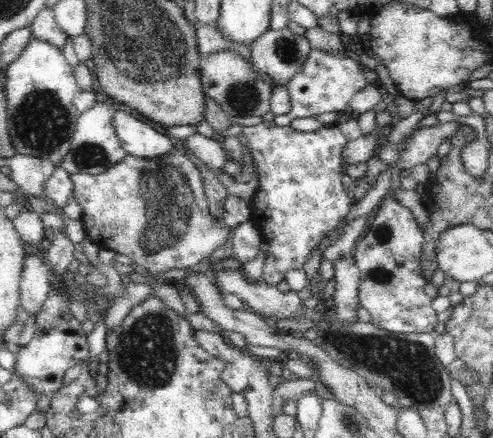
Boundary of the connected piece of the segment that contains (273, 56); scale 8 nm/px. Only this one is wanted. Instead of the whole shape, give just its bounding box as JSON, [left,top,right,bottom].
[249,28,310,83]

